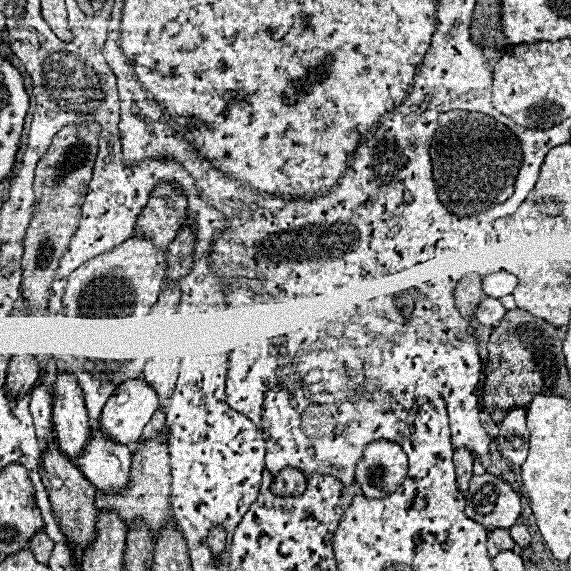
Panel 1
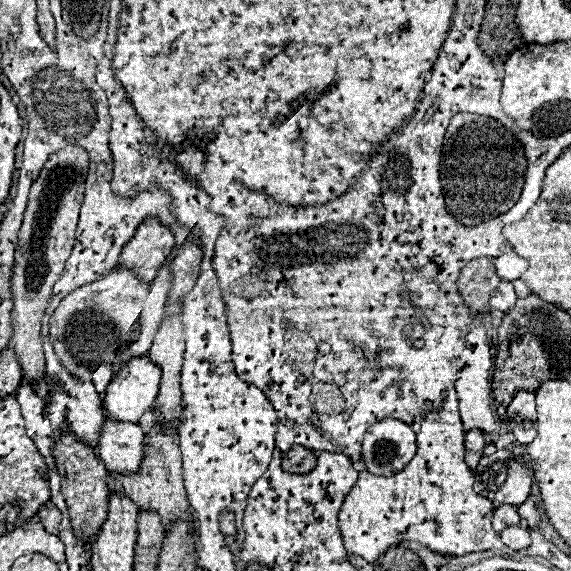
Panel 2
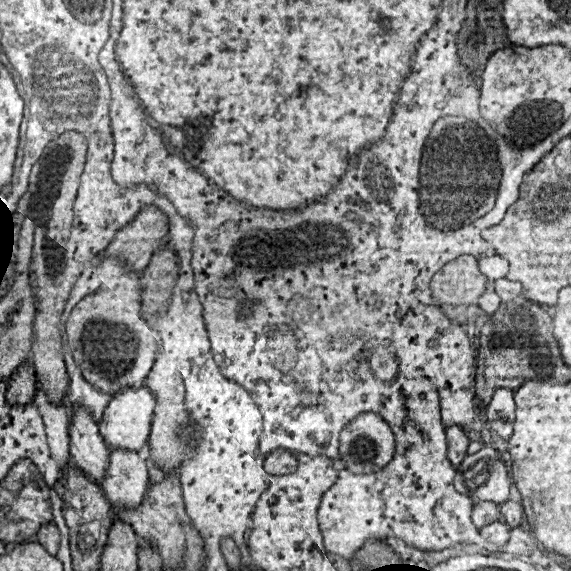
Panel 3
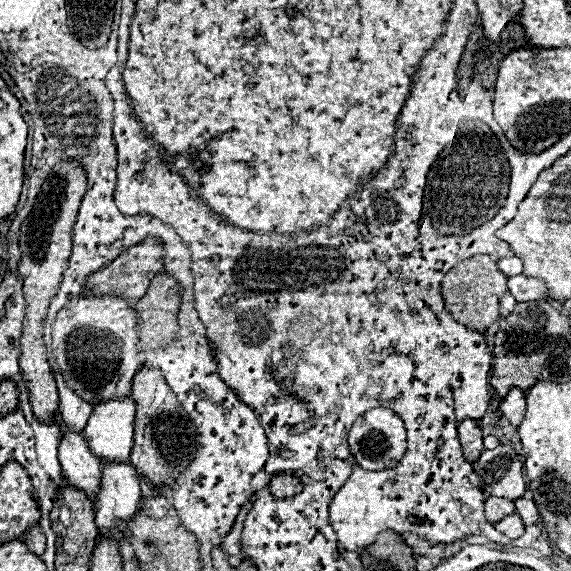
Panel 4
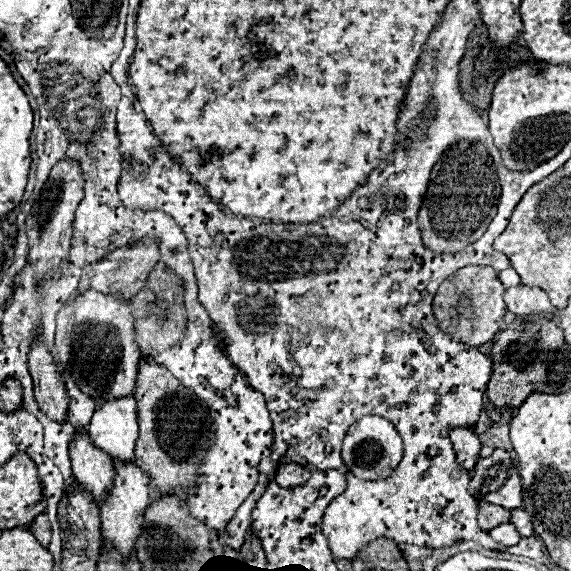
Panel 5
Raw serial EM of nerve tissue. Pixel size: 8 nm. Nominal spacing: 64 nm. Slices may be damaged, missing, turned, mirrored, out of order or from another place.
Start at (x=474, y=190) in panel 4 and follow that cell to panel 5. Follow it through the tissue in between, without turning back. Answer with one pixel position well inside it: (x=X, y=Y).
(x=463, y=196)

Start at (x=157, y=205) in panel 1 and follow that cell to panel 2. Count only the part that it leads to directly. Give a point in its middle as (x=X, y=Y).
(x=146, y=253)

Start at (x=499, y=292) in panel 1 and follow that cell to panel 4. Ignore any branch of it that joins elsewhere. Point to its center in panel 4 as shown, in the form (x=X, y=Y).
(x=511, y=266)

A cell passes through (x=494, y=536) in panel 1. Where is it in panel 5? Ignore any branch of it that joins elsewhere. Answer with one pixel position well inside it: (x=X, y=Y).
(x=490, y=516)

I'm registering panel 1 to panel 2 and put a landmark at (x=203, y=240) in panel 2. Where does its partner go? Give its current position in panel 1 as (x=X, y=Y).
(x=191, y=236)

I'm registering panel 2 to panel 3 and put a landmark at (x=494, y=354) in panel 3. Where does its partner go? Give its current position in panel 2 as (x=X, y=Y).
(x=513, y=354)

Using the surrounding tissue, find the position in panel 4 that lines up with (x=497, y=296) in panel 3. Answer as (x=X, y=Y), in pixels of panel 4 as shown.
(x=511, y=295)

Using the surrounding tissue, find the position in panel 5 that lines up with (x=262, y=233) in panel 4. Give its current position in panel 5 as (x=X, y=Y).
(x=267, y=222)

